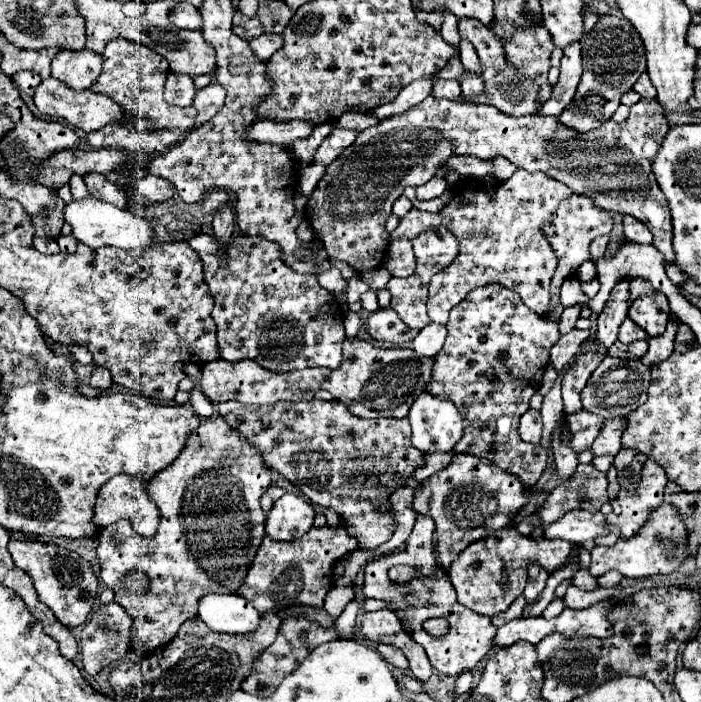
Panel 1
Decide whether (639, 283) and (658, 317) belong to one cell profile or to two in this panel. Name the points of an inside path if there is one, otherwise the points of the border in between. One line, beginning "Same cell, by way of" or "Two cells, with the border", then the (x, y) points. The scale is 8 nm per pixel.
Two cells, with the border (630, 304), (635, 303), (635, 301), (639, 299), (639, 297), (642, 297), (643, 295), (653, 294), (655, 293), (655, 291)

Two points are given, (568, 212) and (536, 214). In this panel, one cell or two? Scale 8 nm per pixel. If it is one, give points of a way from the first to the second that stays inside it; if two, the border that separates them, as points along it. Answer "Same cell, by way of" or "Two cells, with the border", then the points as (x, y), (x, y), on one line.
Two cells, with the border (548, 241), (541, 231), (541, 225), (544, 225), (545, 221), (549, 221), (556, 208), (566, 198), (572, 196), (573, 193)

